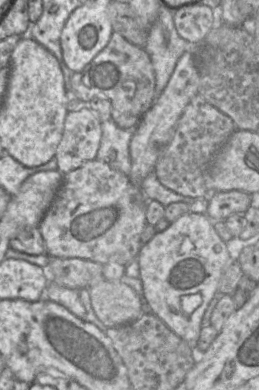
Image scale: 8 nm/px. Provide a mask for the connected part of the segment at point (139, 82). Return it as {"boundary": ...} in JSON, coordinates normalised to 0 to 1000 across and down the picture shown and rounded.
{"boundary":[[[436,82],[417,115],[328,174],[274,197],[274,226],[324,262],[375,246],[413,249],[432,269],[429,303],[475,331],[529,326],[544,303],[602,256],[602,205],[571,136]]]}

